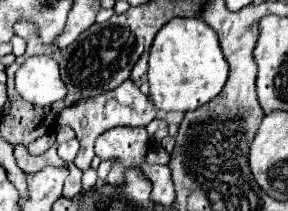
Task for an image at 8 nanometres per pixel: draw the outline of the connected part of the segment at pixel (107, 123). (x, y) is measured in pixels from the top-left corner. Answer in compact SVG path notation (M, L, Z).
M126 80L120 84L116 90L104 92L102 96L94 96L94 100L80 100L78 104L64 108L58 116L58 124L68 124L76 130L76 138L80 142L80 152L74 158L74 164L80 170L88 170L90 162L94 156L90 156L90 150L94 150L94 140L98 138L100 132L114 128L114 126L148 126L156 118L156 106L140 92L140 88L132 82Z

